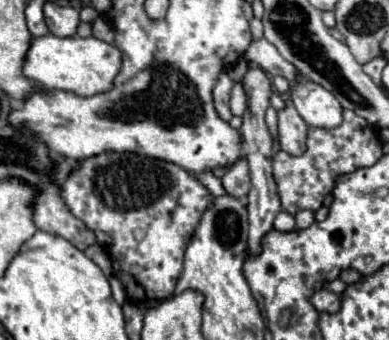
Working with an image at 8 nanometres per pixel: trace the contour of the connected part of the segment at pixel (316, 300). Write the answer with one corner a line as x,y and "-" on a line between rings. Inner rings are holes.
322,288
322,290
318,290
310,296
310,304
318,312
338,312
340,310
340,296
326,290
326,288

